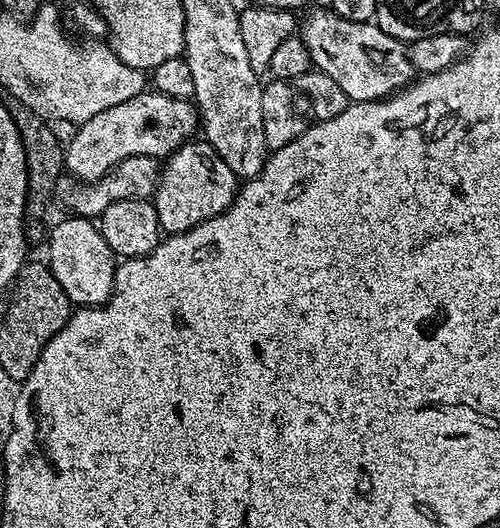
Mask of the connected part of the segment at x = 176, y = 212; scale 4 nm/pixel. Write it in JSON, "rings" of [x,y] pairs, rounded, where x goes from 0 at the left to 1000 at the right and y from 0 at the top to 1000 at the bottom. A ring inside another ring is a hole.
{"rings":[[[378,265],[342,286],[316,331],[308,388],[322,438],[330,445],[362,443],[454,398],[472,379],[476,339],[460,326],[452,303],[412,265]]]}

